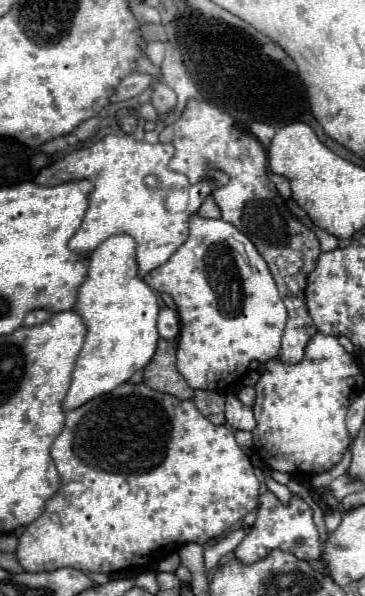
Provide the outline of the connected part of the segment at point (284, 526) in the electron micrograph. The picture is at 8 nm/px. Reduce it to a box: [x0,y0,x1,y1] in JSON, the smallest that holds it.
[234,492,320,564]

